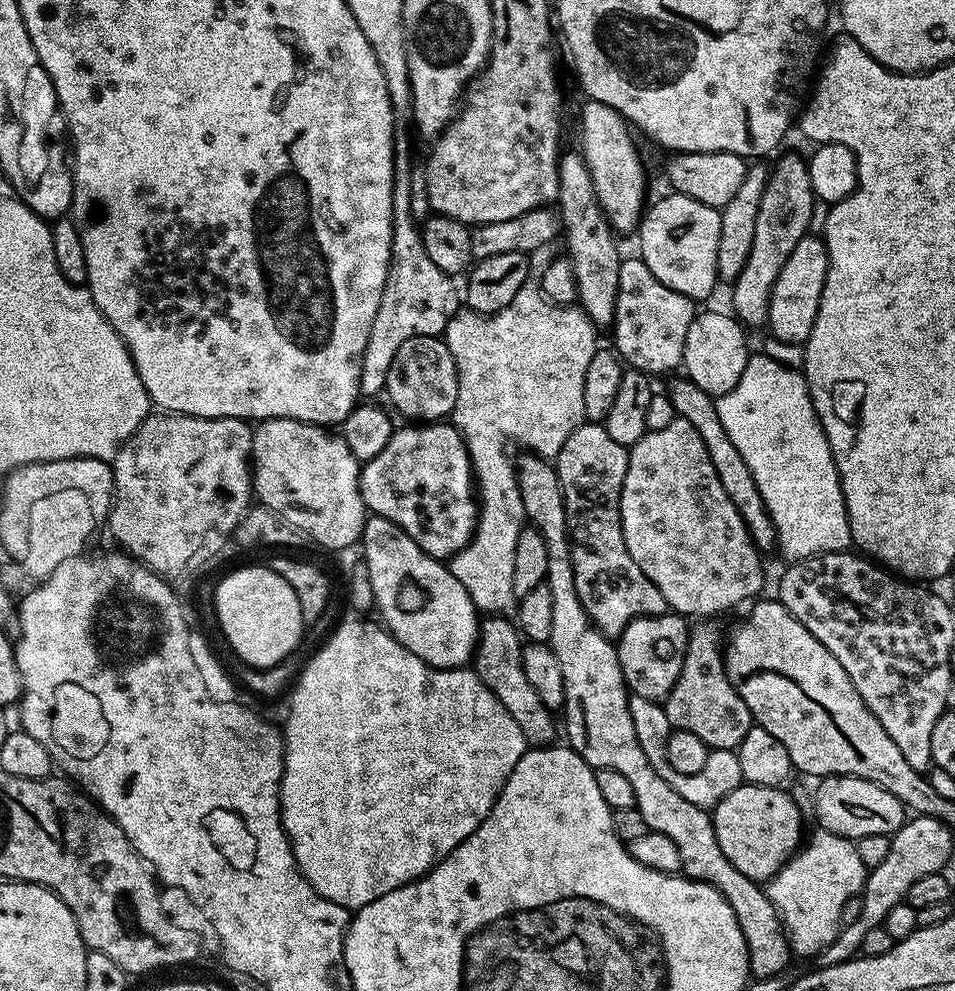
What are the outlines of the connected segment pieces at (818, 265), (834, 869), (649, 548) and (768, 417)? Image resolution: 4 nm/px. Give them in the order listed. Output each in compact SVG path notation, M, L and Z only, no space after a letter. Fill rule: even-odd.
M815 234L803 236L798 246L794 246L794 254L786 258L786 266L782 266L782 274L778 274L774 282L768 307L767 331L772 331L784 344L800 346L807 342L810 330L814 330L814 318L818 318L818 306L827 273L828 251L823 239Z
M816 830L810 836L796 855L788 859L767 881L766 891L780 916L793 953L797 957L816 958L836 941L842 927L842 906L846 905L848 899L863 893L869 869L864 867L862 858L858 858L853 841L823 830Z
M677 418L663 430L645 432L641 440L631 445L620 495L620 521L630 558L658 586L669 609L677 615L712 618L750 597L757 597L764 588L761 553L752 543L738 510L734 510L734 502L722 490L722 482L718 482L718 473L714 471L714 462L710 462L710 454L706 454L702 434L690 422Z
M749 355L742 378L738 378L734 390L718 397L716 409L718 418L722 418L722 427L726 434L730 434L730 442L734 442L746 466L750 466L750 474L754 474L758 494L762 494L762 502L766 502L766 510L776 527L778 552L785 556L785 561L804 560L808 556L821 556L824 552L849 551L853 543L840 489L840 472L836 469L830 442L812 405L812 395L808 392L808 380L803 371L772 356Z

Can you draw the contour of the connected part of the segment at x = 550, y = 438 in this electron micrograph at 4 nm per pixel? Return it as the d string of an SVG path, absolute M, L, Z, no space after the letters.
M532 282L524 284L522 290L518 290L518 294L514 294L514 302L510 302L510 306L506 306L501 312L495 312L492 316L482 316L480 313L471 310L456 312L442 333L444 345L450 350L450 354L454 358L456 373L458 374L458 398L454 402L450 423L452 427L458 429L468 446L468 456L472 460L472 475L478 489L476 533L472 535L472 541L468 543L467 548L462 549L457 556L451 557L450 567L454 578L458 578L458 582L462 582L462 586L466 586L467 593L470 594L477 611L485 615L509 615L518 606L518 598L514 594L514 586L512 585L514 582L514 546L518 546L518 534L526 527L526 517L522 506L522 494L518 490L518 482L516 481L514 456L508 453L508 444L521 444L524 450L529 453L545 458L554 458L559 454L566 438L570 438L570 434L574 434L574 430L585 423L582 386L586 386L586 369L590 366L590 358L594 358L598 347L596 335L598 335L598 329L591 318L584 313L583 308L579 306L557 306L545 300L544 293Z

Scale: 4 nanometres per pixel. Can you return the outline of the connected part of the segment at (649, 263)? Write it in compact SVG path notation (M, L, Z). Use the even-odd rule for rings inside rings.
M679 194L667 195L643 213L638 225L639 259L644 261L650 274L662 282L662 286L670 286L670 290L678 290L678 294L703 302L718 285L720 209Z

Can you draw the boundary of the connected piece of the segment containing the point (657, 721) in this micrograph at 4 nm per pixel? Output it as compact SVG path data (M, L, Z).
M629 695L628 705L630 718L634 718L634 734L638 734L638 742L646 758L650 758L650 766L654 766L654 770L658 770L658 774L662 774L662 778L666 778L666 782L670 782L670 786L674 786L674 790L678 790L678 794L686 798L686 802L694 802L694 806L712 810L718 802L722 802L722 798L726 798L726 794L730 794L730 790L745 783L742 762L738 762L736 753L731 748L709 751L706 766L698 774L678 774L678 770L674 770L674 766L670 766L666 758L666 742L674 729L666 718L663 703L650 698Z

